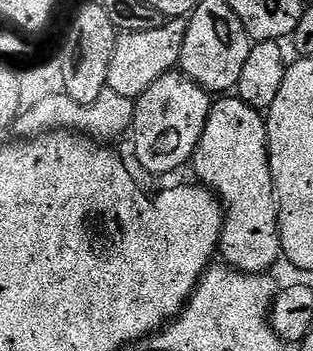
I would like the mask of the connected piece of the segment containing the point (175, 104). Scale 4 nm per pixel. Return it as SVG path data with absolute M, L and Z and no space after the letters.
M176 69L170 71L165 77L161 77L157 81L153 81L153 85L149 85L149 89L145 89L145 93L135 100L135 122L133 124L133 136L135 135L135 159L148 171L151 175L171 175L174 171L179 171L183 166L190 164L195 157L195 150L201 141L201 133L205 133L205 121L211 112L212 96L201 85L197 85L189 76L183 74L182 70Z

